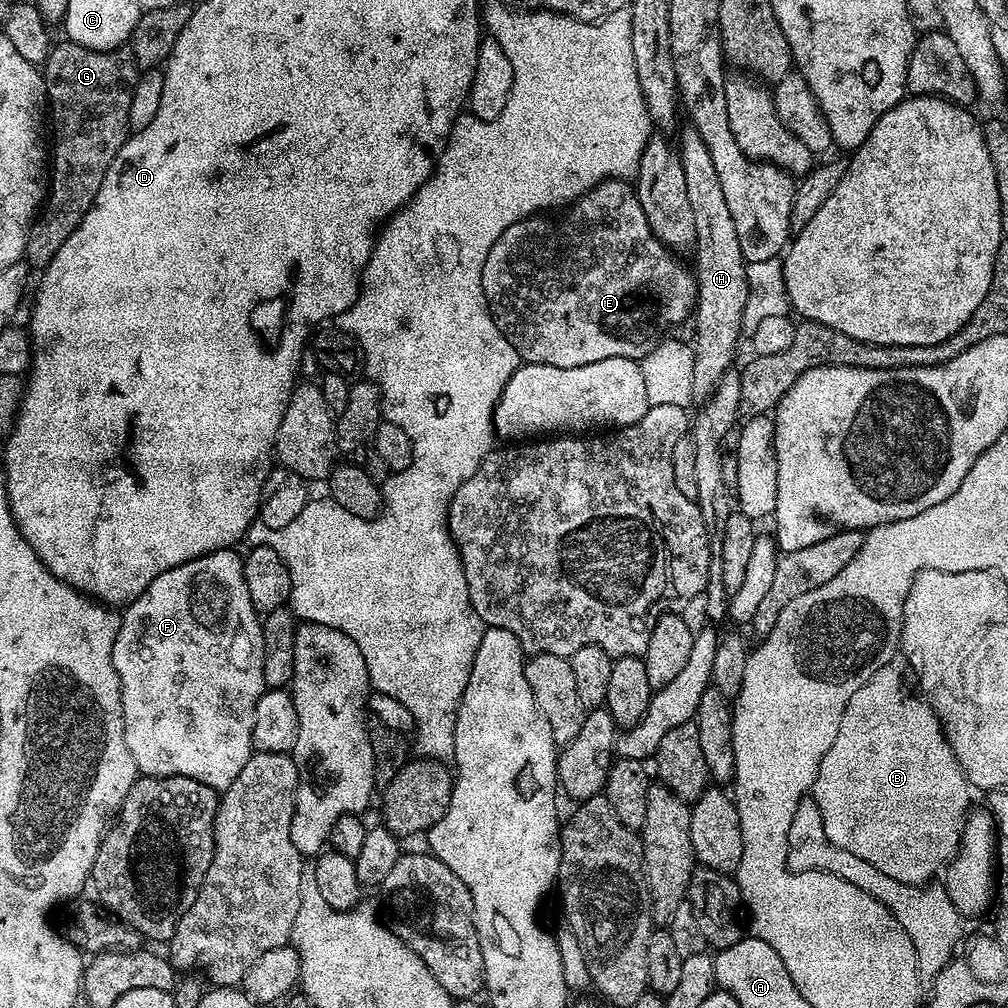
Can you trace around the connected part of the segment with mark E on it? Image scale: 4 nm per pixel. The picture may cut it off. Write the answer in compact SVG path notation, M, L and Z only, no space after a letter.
M603 180L595 184L588 192L579 197L565 210L561 216L551 220L551 215L537 214L527 220L514 222L514 226L506 226L502 230L502 238L490 246L490 254L486 254L486 266L482 266L482 290L486 294L488 313L494 318L498 330L512 343L514 350L526 364L542 366L558 366L573 368L586 366L590 362L602 362L606 358L630 358L641 361L660 345L660 341L669 335L675 324L693 315L696 307L696 278L691 267L688 268L679 260L677 253L664 245L650 230L650 222L646 222L646 214L642 214L642 206L636 197L635 187L627 180Z

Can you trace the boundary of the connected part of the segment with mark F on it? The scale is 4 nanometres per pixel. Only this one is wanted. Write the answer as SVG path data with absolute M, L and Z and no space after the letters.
M220 548L217 552L194 558L182 566L174 566L174 570L166 570L166 574L158 574L158 578L154 578L154 582L150 582L150 586L146 586L146 590L142 590L142 594L138 594L138 598L123 609L120 629L112 644L112 661L120 679L124 741L134 758L137 773L146 776L189 776L198 782L206 782L206 786L217 790L230 787L234 778L242 774L242 766L246 766L254 751L252 746L254 710L258 706L258 698L266 691L262 616L257 612L254 602L250 602L250 590L246 590L241 553L236 553L232 548Z

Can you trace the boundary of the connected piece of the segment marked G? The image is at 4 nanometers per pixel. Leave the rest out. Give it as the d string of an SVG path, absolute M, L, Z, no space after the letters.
M53 43L42 65L53 140L46 203L29 227L24 251L24 260L36 270L43 270L52 261L62 242L82 222L102 186L102 178L106 178L106 170L110 170L110 162L128 141L130 98L134 98L138 75L131 51L103 52L63 43Z

